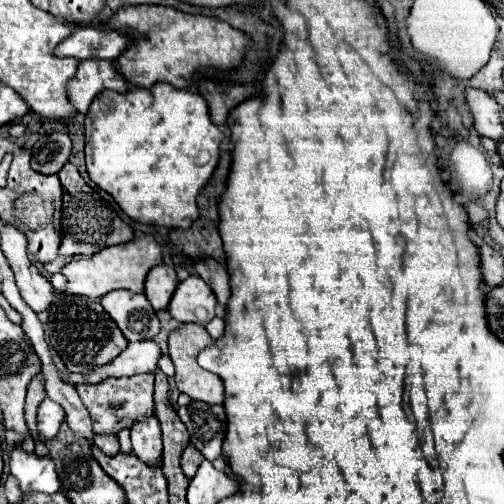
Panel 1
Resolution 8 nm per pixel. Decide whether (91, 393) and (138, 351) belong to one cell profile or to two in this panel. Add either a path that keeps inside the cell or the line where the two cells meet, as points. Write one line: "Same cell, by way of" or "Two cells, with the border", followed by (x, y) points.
Two cells, with the border (86, 382), (99, 383), (110, 377), (122, 378), (136, 376), (139, 374), (154, 373)

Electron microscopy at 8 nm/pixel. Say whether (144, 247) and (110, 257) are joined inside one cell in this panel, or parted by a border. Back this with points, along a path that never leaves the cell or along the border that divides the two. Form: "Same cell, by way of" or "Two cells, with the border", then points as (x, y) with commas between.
Same cell, by way of (128, 255)

